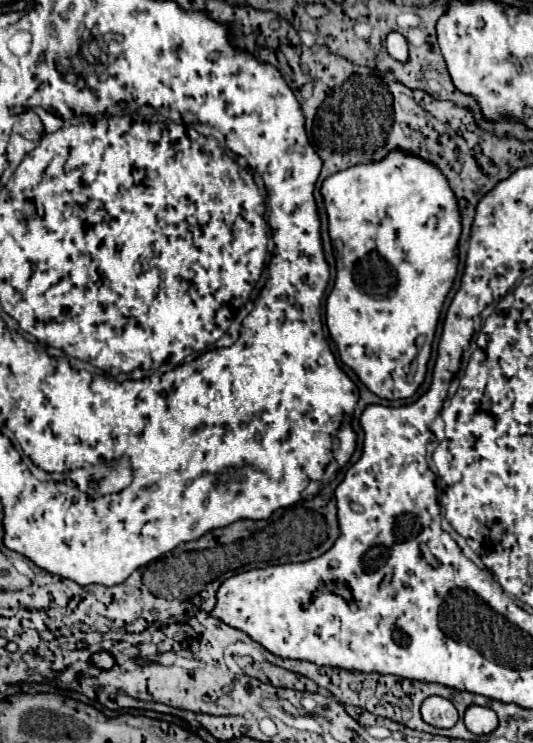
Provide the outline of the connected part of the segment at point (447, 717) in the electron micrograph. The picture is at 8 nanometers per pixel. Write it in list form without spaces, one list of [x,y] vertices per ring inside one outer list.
[[[434,695],[422,703],[422,719],[434,727],[452,727],[458,721],[458,711],[452,701]]]

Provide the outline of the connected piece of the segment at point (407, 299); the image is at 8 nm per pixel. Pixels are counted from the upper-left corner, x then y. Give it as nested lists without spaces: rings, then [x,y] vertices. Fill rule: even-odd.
[[[394,149],[380,161],[360,163],[360,165],[348,167],[344,171],[338,171],[336,175],[330,175],[322,183],[322,197],[324,197],[326,213],[328,213],[328,231],[330,231],[330,225],[332,225],[330,239],[332,239],[332,245],[334,245],[334,257],[336,257],[336,249],[338,249],[336,287],[328,295],[328,303],[326,303],[326,325],[328,325],[330,337],[334,339],[334,343],[338,347],[340,359],[356,371],[360,381],[372,393],[376,393],[380,399],[388,399],[388,401],[408,399],[424,383],[426,365],[428,365],[428,359],[430,359],[432,339],[434,339],[434,331],[436,331],[436,325],[438,325],[438,317],[440,317],[444,299],[446,299],[446,295],[448,295],[448,291],[454,283],[456,269],[458,269],[458,239],[460,239],[460,233],[462,233],[462,215],[460,215],[456,195],[454,195],[448,179],[442,175],[442,171],[432,161],[426,161],[420,155],[414,155],[414,153],[408,153],[408,151],[402,151],[402,149]]]

